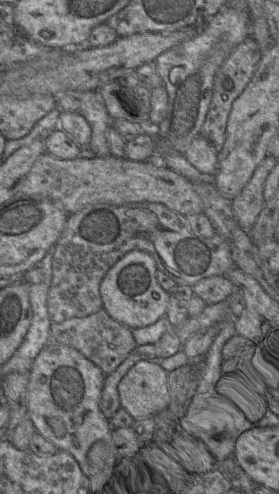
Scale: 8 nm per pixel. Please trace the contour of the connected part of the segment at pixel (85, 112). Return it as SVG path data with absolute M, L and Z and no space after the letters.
M85 91L85 92L77 93L75 95L80 101L79 113L87 120L87 122L89 123L89 125L91 127L91 131L92 131L91 141L89 143L89 146L88 146L88 148L83 148L83 149L91 150L95 154L96 157L110 156L111 153L110 153L110 148L109 148L109 144L108 144L108 140L107 140L107 131L108 131L108 128L110 127L110 125L112 124L112 119L106 109L106 106L102 100L101 96L99 95L98 91Z

